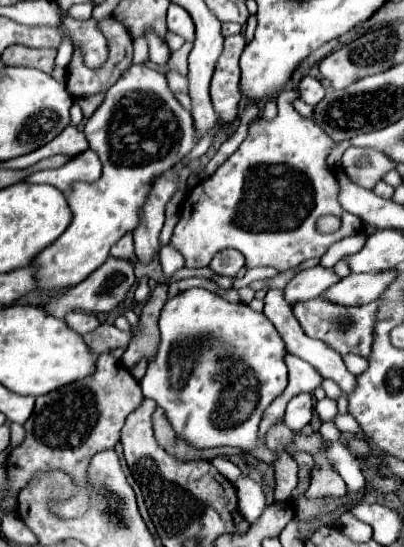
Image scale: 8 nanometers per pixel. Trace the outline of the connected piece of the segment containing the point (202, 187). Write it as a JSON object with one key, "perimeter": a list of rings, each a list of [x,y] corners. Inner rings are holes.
{"perimeter":[[[297,89],[281,91],[281,95],[277,95],[277,105],[279,105],[277,117],[271,121],[255,119],[249,125],[249,133],[245,141],[239,145],[239,149],[215,171],[215,175],[203,179],[197,187],[189,191],[187,199],[181,205],[179,221],[169,241],[183,255],[185,267],[189,269],[207,267],[217,251],[231,247],[243,253],[247,269],[265,265],[265,267],[275,267],[277,271],[281,269],[287,271],[301,265],[307,259],[319,259],[333,243],[361,231],[363,227],[361,219],[357,219],[353,213],[343,211],[343,207],[337,203],[339,185],[335,173],[325,161],[329,151],[335,147],[335,143],[325,135],[325,131],[321,131],[321,127],[317,127],[317,123],[301,117],[295,111],[293,107],[295,99],[299,99]],[[327,213],[339,215],[343,221],[341,229],[333,235],[321,235],[315,231],[317,217]]]}

